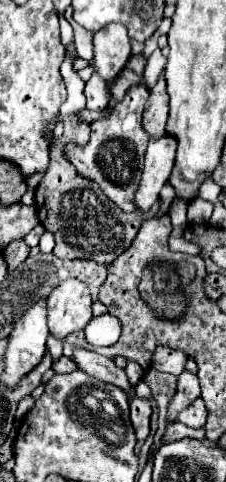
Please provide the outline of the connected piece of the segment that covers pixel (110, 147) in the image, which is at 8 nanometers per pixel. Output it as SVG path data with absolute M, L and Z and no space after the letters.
M136 86L128 90L126 98L114 106L108 118L90 124L92 134L84 146L76 142L68 142L62 146L64 158L70 158L76 170L90 182L96 182L102 188L102 192L124 212L134 210L134 192L140 184L144 154L148 146L148 134L142 128L142 112L146 100L148 100L146 86Z

